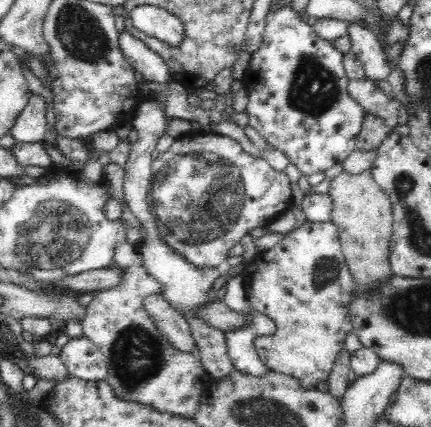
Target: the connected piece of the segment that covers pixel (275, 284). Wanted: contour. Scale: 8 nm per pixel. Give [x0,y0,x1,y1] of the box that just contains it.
[240,222,353,389]

